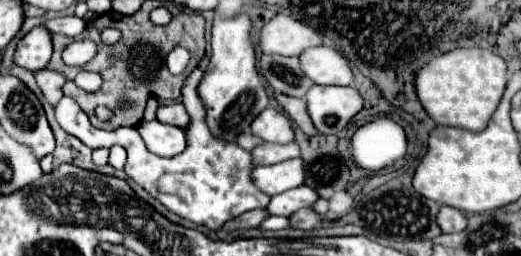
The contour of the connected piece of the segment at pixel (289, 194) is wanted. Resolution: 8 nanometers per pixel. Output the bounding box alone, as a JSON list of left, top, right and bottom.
[267,186,319,216]

